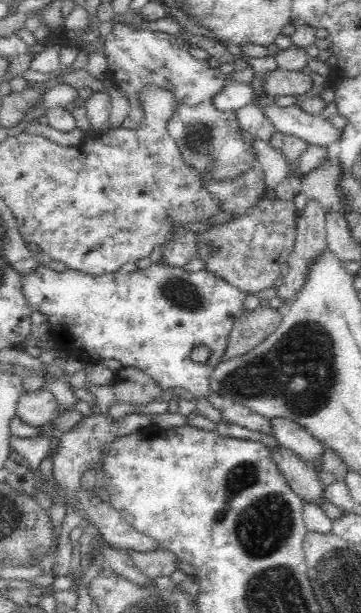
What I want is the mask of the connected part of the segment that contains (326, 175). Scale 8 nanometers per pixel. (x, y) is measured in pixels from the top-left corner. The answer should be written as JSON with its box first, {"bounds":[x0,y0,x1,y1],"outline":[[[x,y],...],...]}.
{"bounds":[300,159,344,211],"outline":[[[327,159],[320,169],[300,176],[302,184],[300,192],[310,199],[317,199],[325,211],[344,211],[344,198],[339,186],[339,178],[342,176],[342,169],[338,160]]]}

